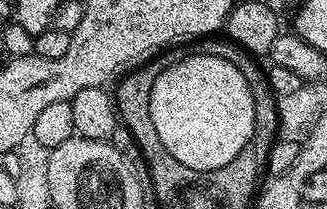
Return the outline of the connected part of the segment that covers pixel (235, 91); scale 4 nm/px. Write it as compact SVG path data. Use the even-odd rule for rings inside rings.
M190 54L184 60L176 59L167 69L160 72L153 82L149 94L149 106L146 111L153 118L153 130L161 137L161 146L181 162L181 166L189 166L189 170L217 170L221 166L229 166L245 146L252 143L255 130L255 103L249 90L249 82L245 82L245 74L231 60L220 56Z

